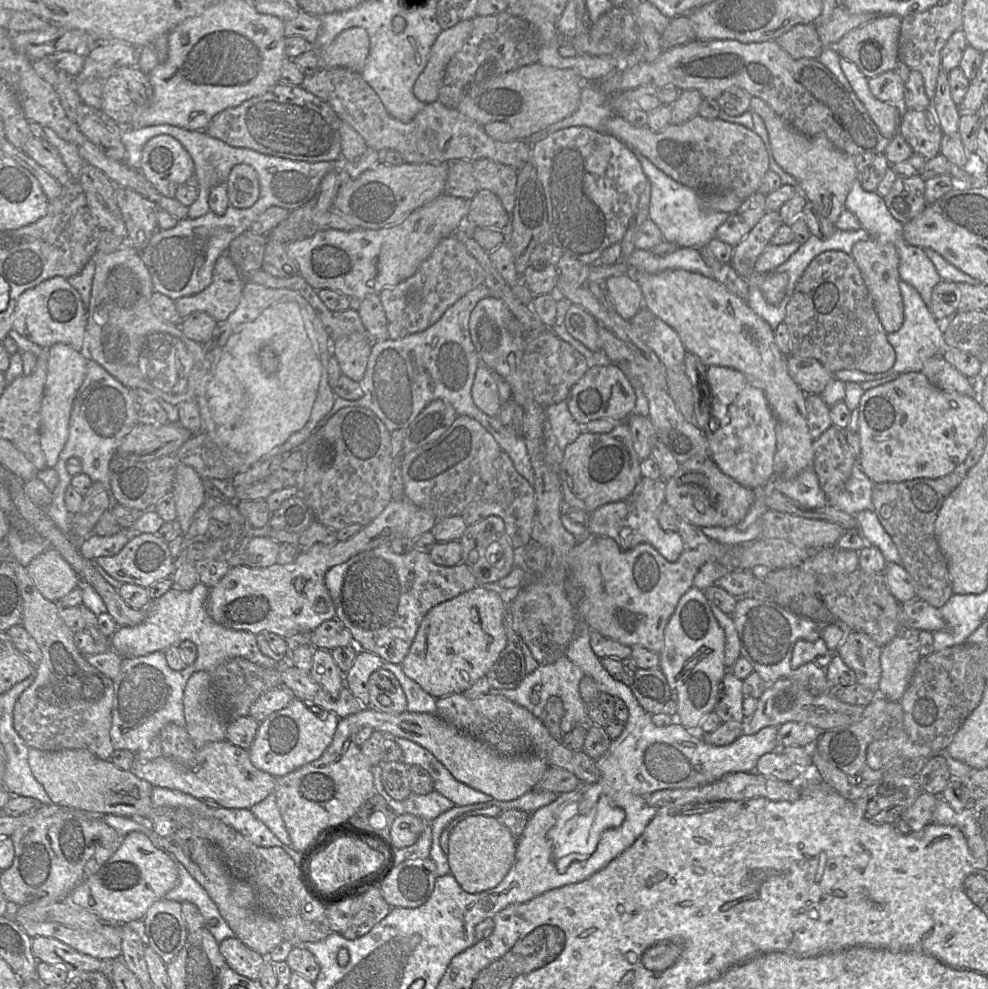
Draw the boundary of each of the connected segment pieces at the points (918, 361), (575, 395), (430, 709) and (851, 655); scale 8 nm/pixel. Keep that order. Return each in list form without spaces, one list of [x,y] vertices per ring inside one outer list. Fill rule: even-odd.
[[[900,280],[899,288],[904,304],[904,321],[901,328],[898,331],[887,334],[887,339],[893,347],[896,354],[896,360],[893,367],[886,372],[876,374],[869,374],[859,370],[839,370],[834,374],[834,377],[836,379],[843,381],[845,383],[855,382],[861,384],[865,383],[866,381],[879,380],[893,373],[903,374],[909,372],[919,372],[922,370],[926,360],[928,360],[931,357],[942,356],[946,348],[951,348],[946,347],[945,345],[944,335],[941,330],[941,323],[938,320],[936,320],[936,318],[933,316],[929,307],[925,304],[918,291],[912,285],[904,282],[903,280]]]
[[[614,364],[588,368],[583,376],[575,382],[566,399],[569,412],[582,426],[598,419],[624,422],[633,413],[635,402],[636,395],[630,381]]]
[[[384,662],[382,668],[390,671],[399,681],[407,698],[407,711],[437,714],[436,698],[403,672],[401,664]]]
[[[847,631],[836,653],[855,672],[856,683],[878,693],[881,649],[867,634]]]

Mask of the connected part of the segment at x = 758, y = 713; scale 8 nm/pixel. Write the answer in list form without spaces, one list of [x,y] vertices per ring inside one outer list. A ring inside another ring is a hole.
[[[781,678],[770,686],[766,686],[762,695],[757,699],[754,714],[749,718],[743,733],[755,734],[767,726],[779,727],[785,722],[799,722],[810,724],[821,731],[846,727],[858,722],[864,707],[842,702],[832,694],[813,695],[804,685],[790,679]]]

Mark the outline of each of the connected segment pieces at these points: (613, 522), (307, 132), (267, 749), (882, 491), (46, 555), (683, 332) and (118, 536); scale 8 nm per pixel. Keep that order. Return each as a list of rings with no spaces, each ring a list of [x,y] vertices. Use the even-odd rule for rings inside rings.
[[[642,477],[629,497],[603,505],[590,513],[586,526],[588,534],[610,537],[622,550],[631,550],[640,543],[648,543],[669,562],[676,561],[686,545],[677,531],[665,531],[658,523],[658,513],[665,502],[665,482],[663,479]]]
[[[277,84],[262,95],[227,108],[213,117],[204,132],[233,147],[249,148],[260,153],[308,163],[332,162],[341,164],[340,118],[325,101],[300,86]]]
[[[298,698],[283,709],[274,712],[259,723],[257,734],[248,749],[252,764],[274,776],[284,776],[321,757],[330,745],[339,718],[333,712],[324,712],[320,717]]]
[[[964,463],[950,474],[937,478],[917,478],[903,482],[876,483],[872,491],[873,511],[896,545],[902,566],[910,574],[916,598],[941,608],[953,595],[947,561],[935,537],[934,524],[944,500],[968,473]]]
[[[53,548],[36,556],[26,570],[42,596],[56,603],[81,583],[79,575]]]
[[[629,267],[627,275],[634,277],[644,297],[644,307],[672,327],[679,335],[686,351],[696,355],[701,363],[735,369],[745,375],[755,387],[761,389],[767,399],[775,422],[776,451],[774,477],[792,479],[808,467],[813,467],[813,438],[807,424],[806,394],[788,373],[787,357],[778,348],[774,330],[759,317],[740,297],[734,295],[714,278],[682,269],[665,270],[650,274]]]
[[[122,529],[112,536],[90,534],[78,546],[78,550],[84,558],[90,561],[102,556],[113,556],[122,549],[133,534],[135,533],[127,529]]]

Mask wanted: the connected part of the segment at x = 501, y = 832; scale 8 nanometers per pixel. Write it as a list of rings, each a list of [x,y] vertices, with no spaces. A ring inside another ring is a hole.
[[[465,817],[449,835],[447,857],[450,872],[467,893],[476,894],[493,889],[503,880],[514,863],[516,841],[511,832],[495,817]]]

